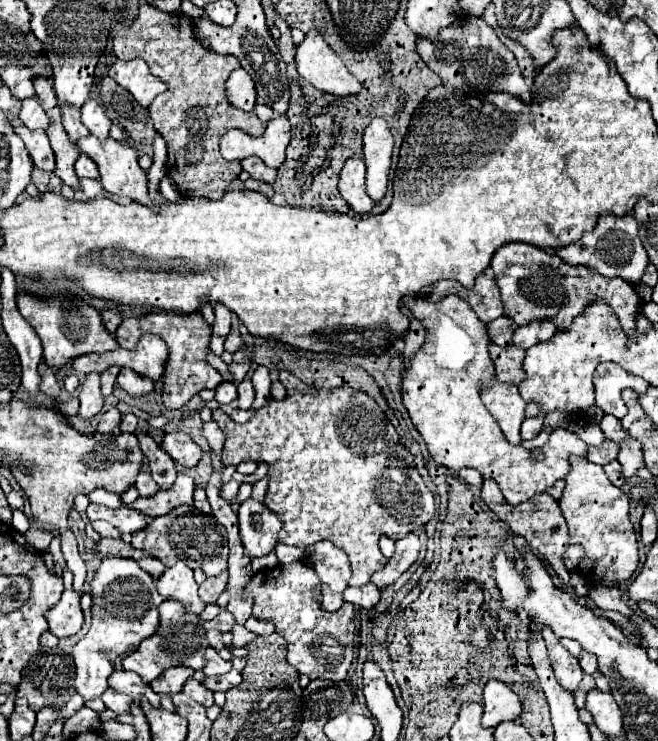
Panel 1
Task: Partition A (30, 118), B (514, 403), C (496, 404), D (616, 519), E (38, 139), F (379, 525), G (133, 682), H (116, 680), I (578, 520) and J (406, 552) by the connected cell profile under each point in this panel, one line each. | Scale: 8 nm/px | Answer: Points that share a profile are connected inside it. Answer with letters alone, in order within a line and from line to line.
A
B C
D I
E
F
G H
J

